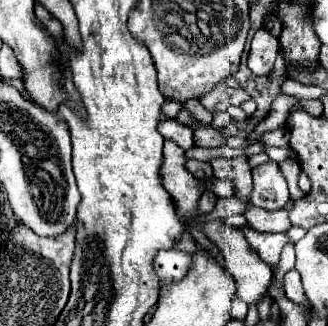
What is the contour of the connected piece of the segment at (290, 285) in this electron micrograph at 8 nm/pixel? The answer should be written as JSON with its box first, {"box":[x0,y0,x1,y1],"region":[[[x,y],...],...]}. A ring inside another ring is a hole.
{"box":[284,268,306,304],"region":[[[294,268],[288,270],[286,276],[284,276],[284,294],[288,298],[296,300],[296,304],[298,304],[298,300],[306,300],[304,288],[302,288],[302,282],[300,282],[300,276],[298,276],[298,272],[294,272]]]}

